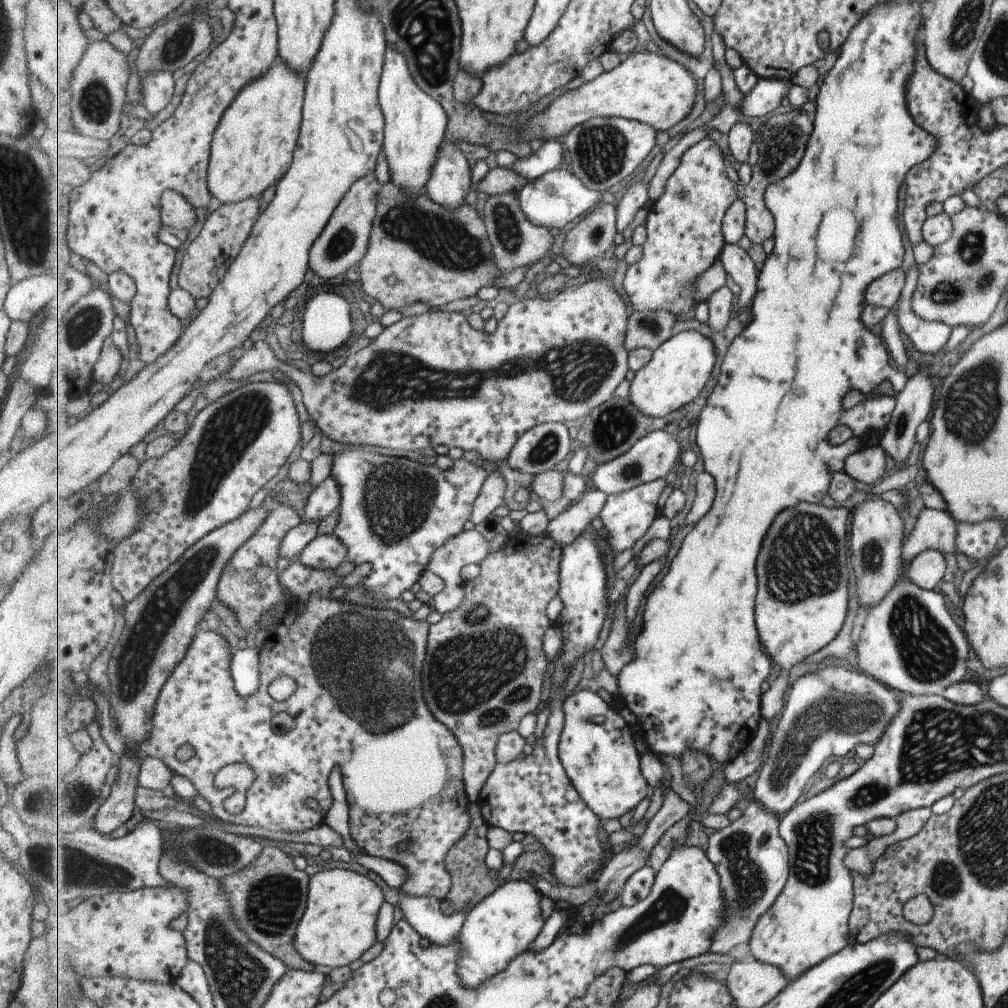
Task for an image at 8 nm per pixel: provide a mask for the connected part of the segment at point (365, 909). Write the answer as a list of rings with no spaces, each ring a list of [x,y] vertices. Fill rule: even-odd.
[[[345,868],[319,872],[310,880],[308,906],[295,934],[295,948],[318,969],[348,966],[377,942],[377,914],[385,894],[371,878]]]

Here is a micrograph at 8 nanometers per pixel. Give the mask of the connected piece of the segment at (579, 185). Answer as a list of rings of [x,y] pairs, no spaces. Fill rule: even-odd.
[[[557,168],[539,179],[530,181],[517,196],[523,213],[532,224],[547,229],[562,229],[571,225],[571,222],[578,222],[582,216],[586,216],[601,205],[603,191],[587,188],[587,184],[575,172]]]

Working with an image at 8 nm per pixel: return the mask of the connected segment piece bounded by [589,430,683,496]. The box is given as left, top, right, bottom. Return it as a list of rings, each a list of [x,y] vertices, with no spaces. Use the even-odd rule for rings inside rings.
[[[655,430],[655,432],[651,432],[639,440],[629,452],[613,458],[609,462],[596,464],[595,470],[589,475],[590,487],[601,490],[609,496],[627,492],[661,478],[670,478],[677,460],[682,458],[682,454],[680,439],[677,435],[663,430]]]

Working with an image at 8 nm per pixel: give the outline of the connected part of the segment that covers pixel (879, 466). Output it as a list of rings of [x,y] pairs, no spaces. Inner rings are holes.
[[[878,444],[860,449],[845,461],[845,473],[854,481],[872,484],[883,476],[886,460],[887,456]]]

